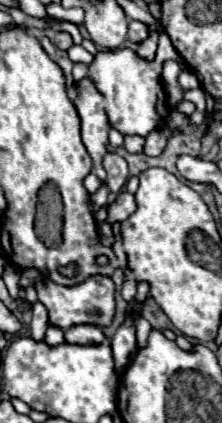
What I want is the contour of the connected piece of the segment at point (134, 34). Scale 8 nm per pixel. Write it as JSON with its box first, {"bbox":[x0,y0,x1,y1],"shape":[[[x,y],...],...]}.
{"bbox":[128,20,148,44],"shape":[[[130,20],[130,26],[128,26],[128,40],[138,44],[138,42],[142,42],[146,36],[148,36],[148,28],[146,28],[146,24],[136,22],[136,20]]]}

